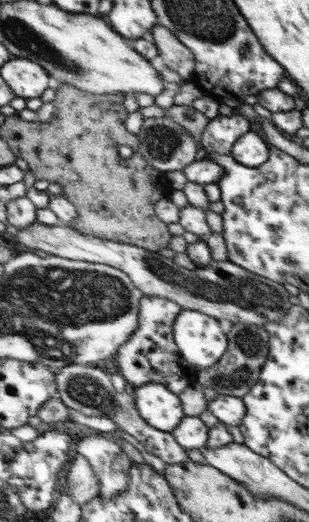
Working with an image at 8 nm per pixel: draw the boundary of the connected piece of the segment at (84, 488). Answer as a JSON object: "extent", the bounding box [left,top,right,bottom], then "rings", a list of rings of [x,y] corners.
{"extent":[67,454,101,506],"rings":[[[83,454],[77,455],[67,473],[68,495],[83,506],[100,495],[101,481],[91,470],[91,461]]]}

